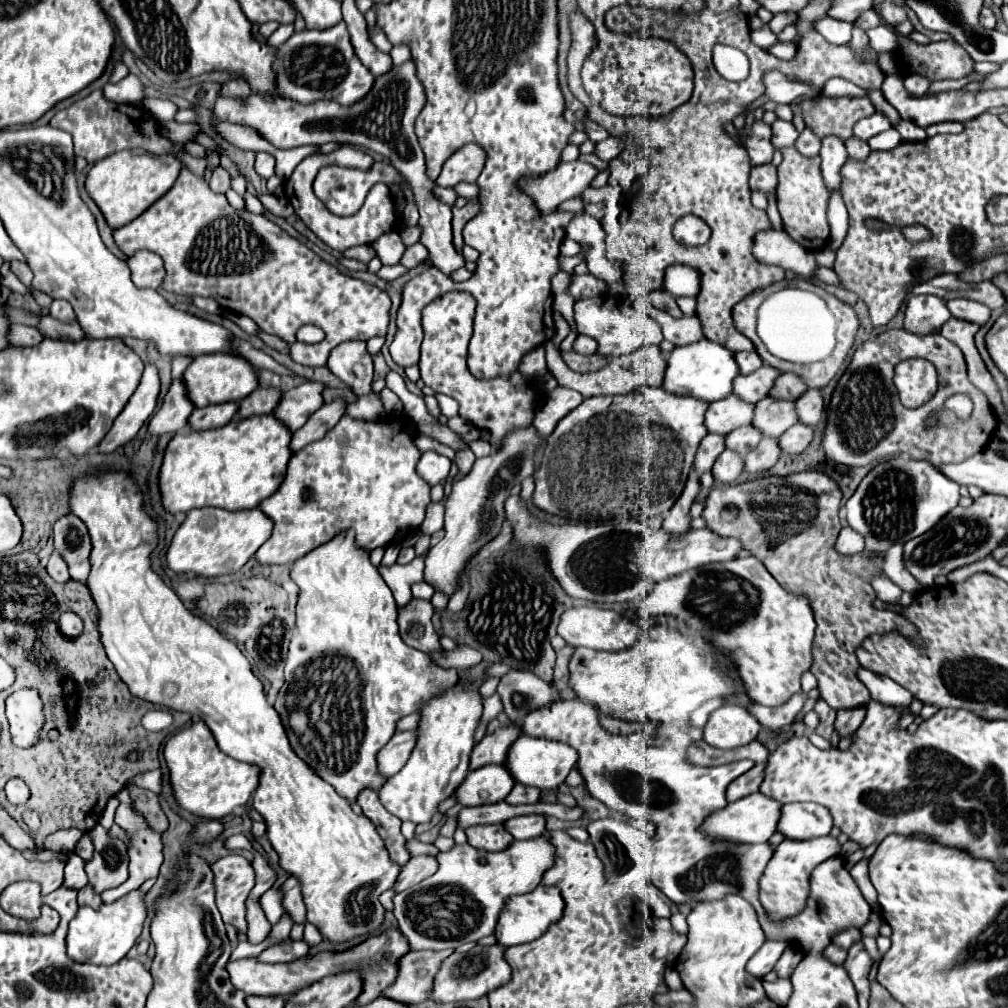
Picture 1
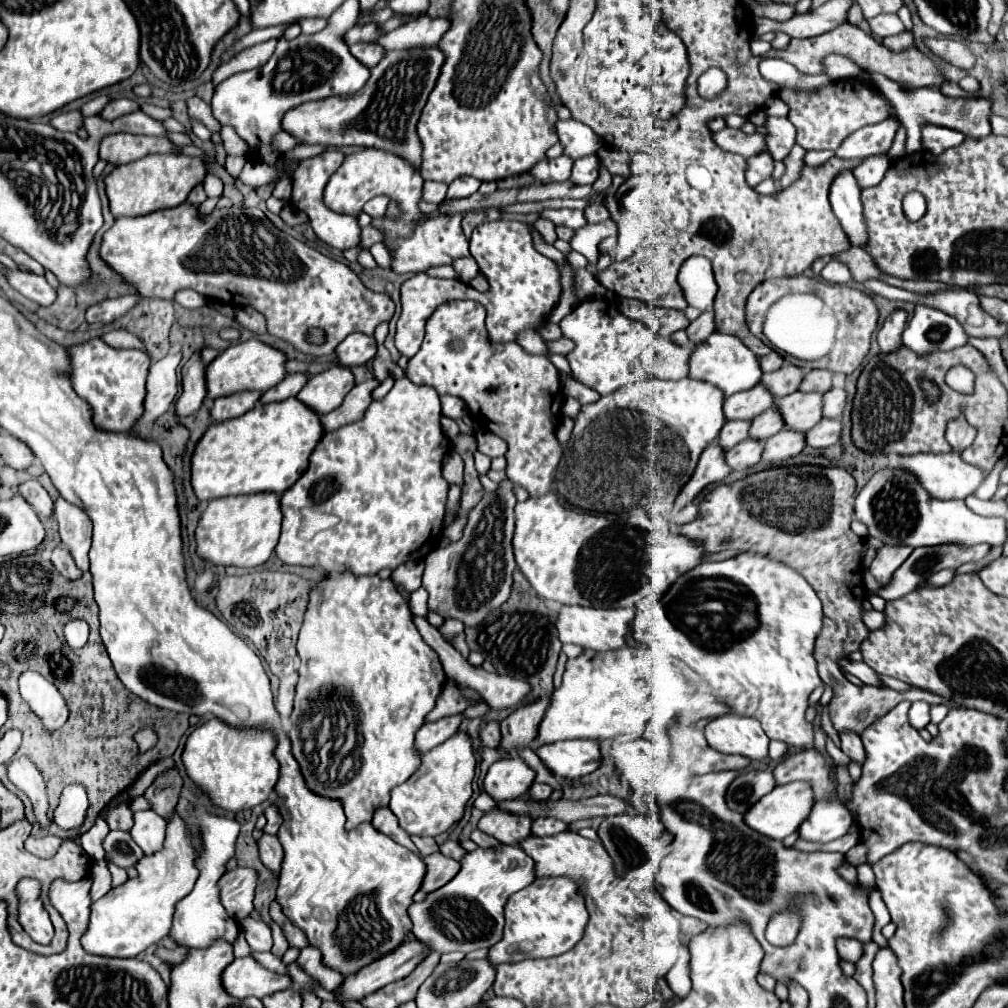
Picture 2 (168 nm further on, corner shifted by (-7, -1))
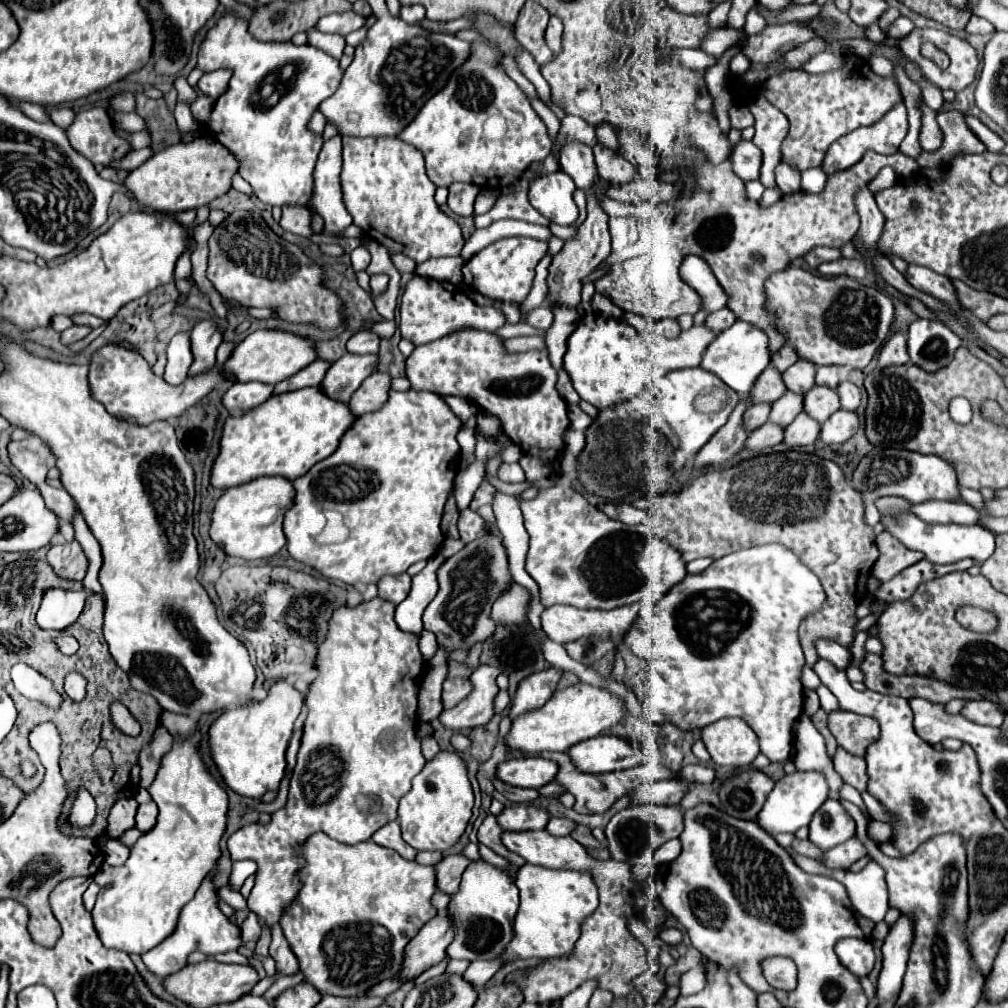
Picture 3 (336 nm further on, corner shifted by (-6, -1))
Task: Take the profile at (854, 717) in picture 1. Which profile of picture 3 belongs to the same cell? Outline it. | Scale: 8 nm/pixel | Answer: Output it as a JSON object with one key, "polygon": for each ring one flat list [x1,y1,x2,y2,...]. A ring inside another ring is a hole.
{"polygon":[[838,747,836,755,834,755,834,769,840,773,844,783,856,787,858,791,866,789,868,775,866,775,866,761,864,761,864,757,852,755,846,749]]}

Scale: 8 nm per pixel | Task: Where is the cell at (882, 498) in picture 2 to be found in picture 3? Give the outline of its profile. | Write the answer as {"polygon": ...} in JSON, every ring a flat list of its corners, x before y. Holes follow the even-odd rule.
{"polygon":[[880,497,876,499,876,507,880,511,880,523,886,527,886,531,902,541,908,549,924,553,925,558,934,565,956,563,960,559,972,557,976,561,986,561,994,551,994,535,980,527,980,525,958,525,958,523,946,523,946,525,930,525,916,517,910,509,912,503,904,497]]}

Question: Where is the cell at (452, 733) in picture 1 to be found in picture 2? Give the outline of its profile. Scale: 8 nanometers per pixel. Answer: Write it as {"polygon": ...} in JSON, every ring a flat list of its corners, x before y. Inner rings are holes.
{"polygon":[[459,731,451,739,447,739,445,743,423,755,419,771,409,781,401,783,391,791,389,809,395,813,399,825,409,835,437,837,463,817,465,805,473,793,471,789,473,775,475,775,475,757,471,751,471,741,465,733]]}

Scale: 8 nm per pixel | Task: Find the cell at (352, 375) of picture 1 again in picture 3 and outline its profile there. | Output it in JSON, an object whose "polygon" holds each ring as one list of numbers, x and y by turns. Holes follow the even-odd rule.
{"polygon":[[358,331,346,343,346,349,354,355,376,355,380,337,374,331]]}

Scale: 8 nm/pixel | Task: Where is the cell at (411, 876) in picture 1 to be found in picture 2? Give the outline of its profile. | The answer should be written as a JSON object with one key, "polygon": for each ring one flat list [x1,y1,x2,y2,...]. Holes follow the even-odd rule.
{"polygon":[[433,853,429,857,423,859,427,865,427,873,425,873,425,881,421,885,421,891,431,893,439,887,443,887,445,883,449,883,461,869,459,861,445,857,443,853]]}

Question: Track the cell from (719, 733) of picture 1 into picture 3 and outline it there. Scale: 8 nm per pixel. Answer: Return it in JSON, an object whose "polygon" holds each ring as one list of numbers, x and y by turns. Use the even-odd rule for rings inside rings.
{"polygon":[[738,717,706,725,702,729,702,741,716,765,746,767,760,753,756,733]]}

